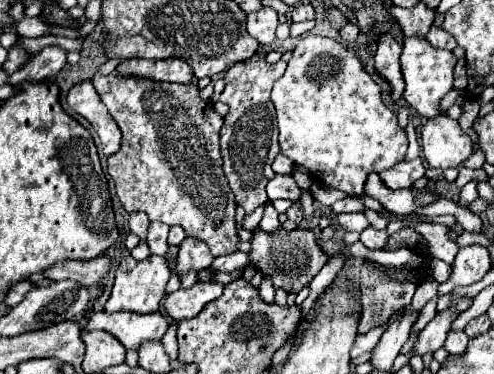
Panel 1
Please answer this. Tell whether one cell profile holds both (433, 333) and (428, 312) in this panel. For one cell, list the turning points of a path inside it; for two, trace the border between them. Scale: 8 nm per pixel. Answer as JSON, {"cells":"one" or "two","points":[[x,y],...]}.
{"cells":"two","points":[[411,352],[411,347],[417,341],[417,333],[425,329],[427,323],[432,321],[433,317],[438,314]]}

